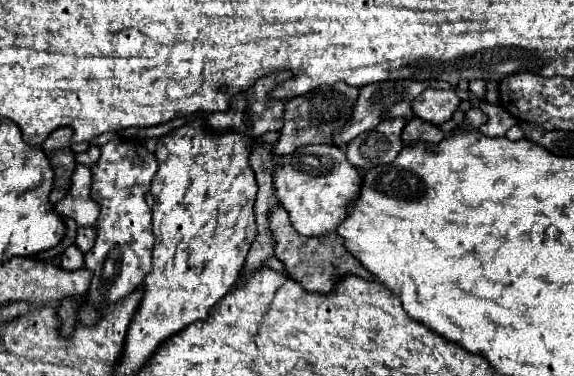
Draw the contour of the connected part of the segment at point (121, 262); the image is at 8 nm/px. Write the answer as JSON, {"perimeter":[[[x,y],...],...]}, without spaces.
{"perimeter":[[[110,140],[100,148],[98,162],[92,170],[90,198],[100,206],[100,216],[94,222],[96,242],[84,254],[84,266],[94,272],[90,296],[80,306],[78,320],[84,324],[98,320],[98,310],[104,304],[118,302],[142,284],[144,276],[152,270],[152,212],[146,204],[150,180],[156,174],[156,156],[136,140]]]}

